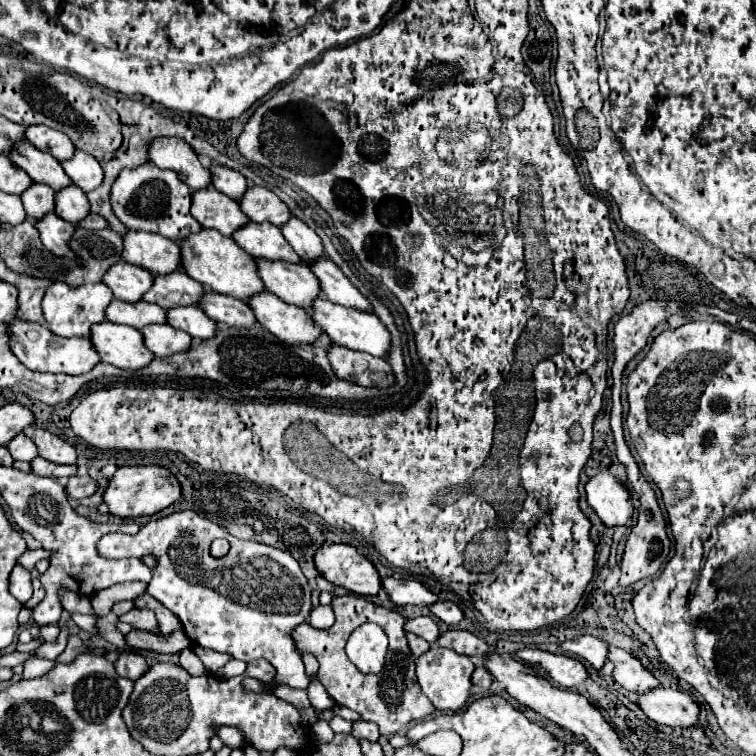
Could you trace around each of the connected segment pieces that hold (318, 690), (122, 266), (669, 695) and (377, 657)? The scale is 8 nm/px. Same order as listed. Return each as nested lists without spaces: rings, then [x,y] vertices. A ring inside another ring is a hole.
[[[312,681],[310,687],[308,687],[308,697],[312,701],[312,705],[316,707],[316,711],[322,711],[322,709],[332,709],[334,707],[334,701],[332,697],[326,693],[324,685],[320,681]]]
[[[118,261],[108,269],[108,273],[104,273],[104,283],[112,289],[114,299],[130,303],[142,299],[142,295],[152,287],[152,279],[152,273],[136,265],[128,265],[126,261]]]
[[[652,689],[640,695],[640,709],[648,719],[668,727],[696,727],[700,725],[700,705],[690,695],[674,689]]]
[[[364,623],[348,641],[348,659],[362,673],[378,673],[384,668],[388,637],[376,623]]]

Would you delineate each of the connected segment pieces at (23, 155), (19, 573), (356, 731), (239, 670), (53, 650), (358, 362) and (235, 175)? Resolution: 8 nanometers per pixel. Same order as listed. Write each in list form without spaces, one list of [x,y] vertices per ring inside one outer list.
[[[26,139],[20,141],[20,145],[12,145],[10,159],[14,165],[24,169],[32,177],[32,181],[46,183],[54,191],[60,191],[72,183],[66,177],[60,161],[56,161],[50,153],[32,147],[32,143],[28,143]]]
[[[16,565],[12,575],[10,575],[10,593],[20,601],[26,603],[32,597],[32,581],[30,581],[30,571],[24,569],[22,565]]]
[[[354,721],[354,727],[352,727],[352,735],[356,737],[356,739],[368,739],[368,741],[378,741],[378,737],[380,737],[380,733],[378,733],[378,729],[376,729],[376,725],[372,725],[372,723],[368,723],[368,721]]]
[[[232,659],[230,663],[226,663],[226,665],[224,665],[224,669],[222,669],[222,675],[220,675],[220,677],[236,677],[236,675],[242,675],[242,673],[246,671],[246,667],[248,667],[248,663]]]
[[[62,627],[58,639],[54,643],[44,643],[42,647],[38,647],[36,655],[46,657],[46,659],[56,659],[66,649],[66,641],[68,641],[68,627]]]
[[[332,343],[328,347],[328,361],[332,365],[332,371],[346,381],[356,381],[360,385],[390,385],[394,383],[394,377],[390,373],[390,365],[380,359],[372,357],[362,351],[352,351],[348,347],[340,347]]]
[[[212,165],[210,167],[210,177],[212,177],[212,185],[220,193],[224,193],[224,195],[228,195],[228,197],[232,197],[236,201],[242,197],[242,193],[248,187],[248,183],[246,183],[242,173],[232,171],[228,167],[222,167],[222,165]]]

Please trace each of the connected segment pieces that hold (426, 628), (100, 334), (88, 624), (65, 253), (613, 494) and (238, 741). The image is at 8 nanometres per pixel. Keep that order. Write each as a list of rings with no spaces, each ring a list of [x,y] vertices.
[[[414,617],[414,619],[408,619],[406,631],[416,633],[418,637],[426,639],[430,645],[434,645],[438,641],[438,637],[440,637],[440,629],[438,629],[438,625],[436,625],[436,621],[432,617]]]
[[[102,321],[100,325],[92,325],[90,341],[104,363],[120,369],[142,369],[154,357],[134,327]]]
[[[70,613],[70,619],[82,629],[82,631],[86,631],[86,633],[90,633],[90,635],[98,635],[98,631],[96,631],[96,617],[94,615],[80,615],[80,613]]]
[[[48,213],[48,217],[40,217],[40,221],[34,221],[34,227],[38,229],[40,239],[48,251],[58,257],[74,257],[68,247],[68,241],[76,229],[72,223],[62,221],[60,217],[56,217],[56,213]]]
[[[598,473],[586,483],[588,505],[608,527],[626,525],[634,513],[634,501],[628,489],[610,473]]]
[[[222,727],[218,731],[218,737],[224,741],[224,745],[228,745],[232,749],[238,749],[238,747],[242,747],[244,733],[238,727]]]

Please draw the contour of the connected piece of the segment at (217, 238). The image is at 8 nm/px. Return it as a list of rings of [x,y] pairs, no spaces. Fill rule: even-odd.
[[[202,229],[200,233],[186,237],[180,243],[180,255],[182,255],[182,269],[192,279],[200,281],[204,285],[204,289],[212,289],[216,293],[238,297],[242,301],[264,291],[264,285],[256,273],[256,265],[252,263],[252,257],[248,253],[244,253],[234,243],[232,237],[220,235],[220,233],[216,233],[216,229]]]

